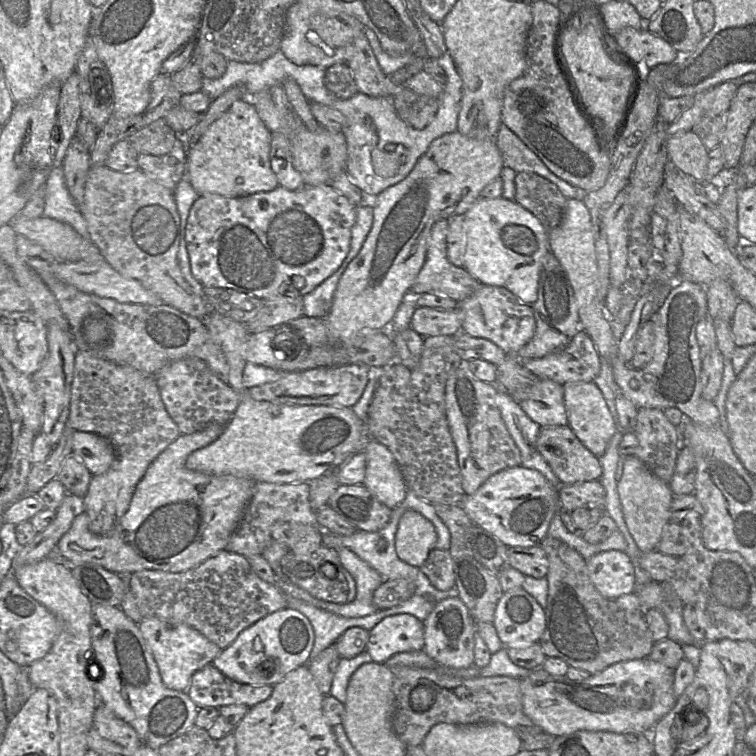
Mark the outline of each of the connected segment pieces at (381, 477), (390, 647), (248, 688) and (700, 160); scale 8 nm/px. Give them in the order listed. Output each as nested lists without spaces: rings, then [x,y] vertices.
[[[370,440],[366,455],[365,485],[378,501],[393,509],[405,499],[407,485],[389,449],[377,440]]]
[[[411,614],[383,618],[369,631],[366,652],[373,662],[385,663],[401,652],[424,649],[423,622]]]
[[[209,663],[193,674],[187,694],[198,709],[219,709],[231,704],[253,707],[267,700],[272,690],[270,685],[254,686],[233,681]]]
[[[680,131],[667,140],[668,159],[682,172],[707,183],[709,151],[700,138],[690,131]]]

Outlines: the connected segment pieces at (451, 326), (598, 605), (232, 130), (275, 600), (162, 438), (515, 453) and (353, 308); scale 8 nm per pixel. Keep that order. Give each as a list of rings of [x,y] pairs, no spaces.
[[[417,307],[411,319],[411,328],[423,337],[454,336],[462,332],[463,315],[459,308]]]
[[[546,536],[540,543],[548,560],[547,604],[545,607],[545,630],[539,644],[546,657],[557,657],[569,666],[597,674],[612,664],[647,658],[655,644],[644,618],[644,612],[620,608],[614,600],[600,595],[590,580],[586,560],[566,543]]]
[[[245,99],[235,101],[215,120],[195,144],[187,149],[186,177],[200,194],[216,194],[224,197],[241,197],[269,192],[279,185],[270,163],[271,132],[259,117],[255,107]]]
[[[222,550],[198,566],[183,572],[140,570],[129,575],[126,588],[135,597],[143,618],[156,617],[169,624],[186,624],[220,649],[259,619],[287,607],[283,591],[259,578],[248,559]]]
[[[77,350],[75,355],[67,425],[73,431],[93,433],[104,437],[115,450],[115,459],[111,467],[102,474],[92,475],[88,491],[83,497],[89,530],[97,535],[108,534],[126,513],[135,487],[149,465],[180,435],[179,429],[161,400],[154,375],[95,358],[80,350]]]
[[[463,364],[446,382],[445,412],[457,450],[462,488],[465,496],[470,496],[493,474],[520,466],[521,455],[496,405],[497,385],[476,379]]]
[[[457,130],[434,140],[418,160],[408,176],[371,199],[373,223],[358,255],[348,265],[335,290],[332,306],[324,317],[331,341],[347,345],[358,334],[386,331],[402,303],[404,296],[420,272],[427,253],[432,226],[438,220],[450,220],[463,215],[479,199],[479,194],[490,182],[500,178],[503,160],[495,139],[477,140]]]

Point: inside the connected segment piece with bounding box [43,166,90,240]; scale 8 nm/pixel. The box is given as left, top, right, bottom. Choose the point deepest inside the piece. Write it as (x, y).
(59, 205)

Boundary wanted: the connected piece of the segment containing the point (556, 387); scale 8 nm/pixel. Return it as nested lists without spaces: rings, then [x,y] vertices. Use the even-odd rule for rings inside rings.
[[[538,379],[526,390],[510,395],[541,427],[568,425],[563,385],[548,379]]]

